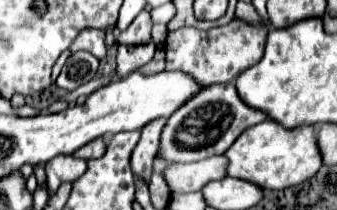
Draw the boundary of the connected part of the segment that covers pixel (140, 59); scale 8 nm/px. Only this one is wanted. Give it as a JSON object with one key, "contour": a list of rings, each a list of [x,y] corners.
{"contour":[[[146,44],[146,46],[118,46],[118,54],[116,54],[116,76],[124,78],[132,72],[136,72],[140,66],[148,64],[154,56],[154,44]]]}

